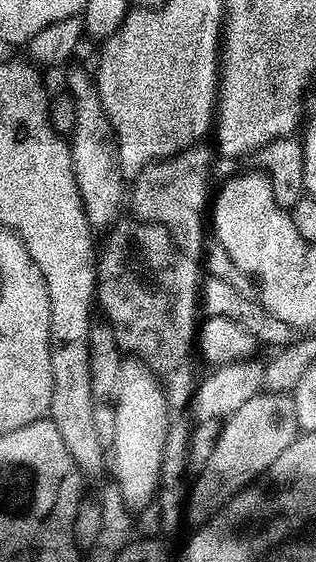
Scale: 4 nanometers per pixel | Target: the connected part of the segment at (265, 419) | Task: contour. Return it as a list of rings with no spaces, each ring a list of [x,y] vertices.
[[[263,390],[250,401],[244,402],[244,405],[222,424],[222,431],[215,441],[211,455],[190,489],[189,522],[191,519],[194,525],[205,524],[239,491],[246,490],[259,477],[265,476],[276,457],[280,457],[280,453],[288,449],[288,445],[295,443],[299,434],[293,394]]]

